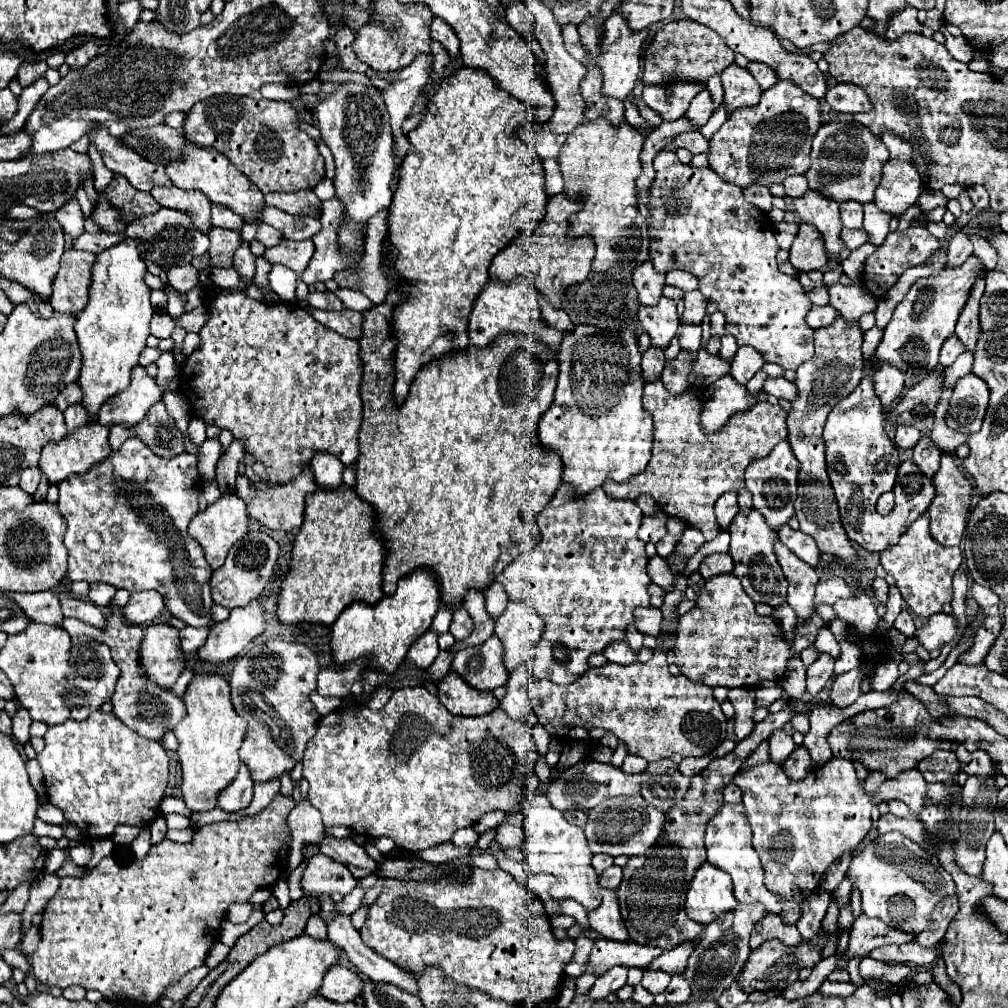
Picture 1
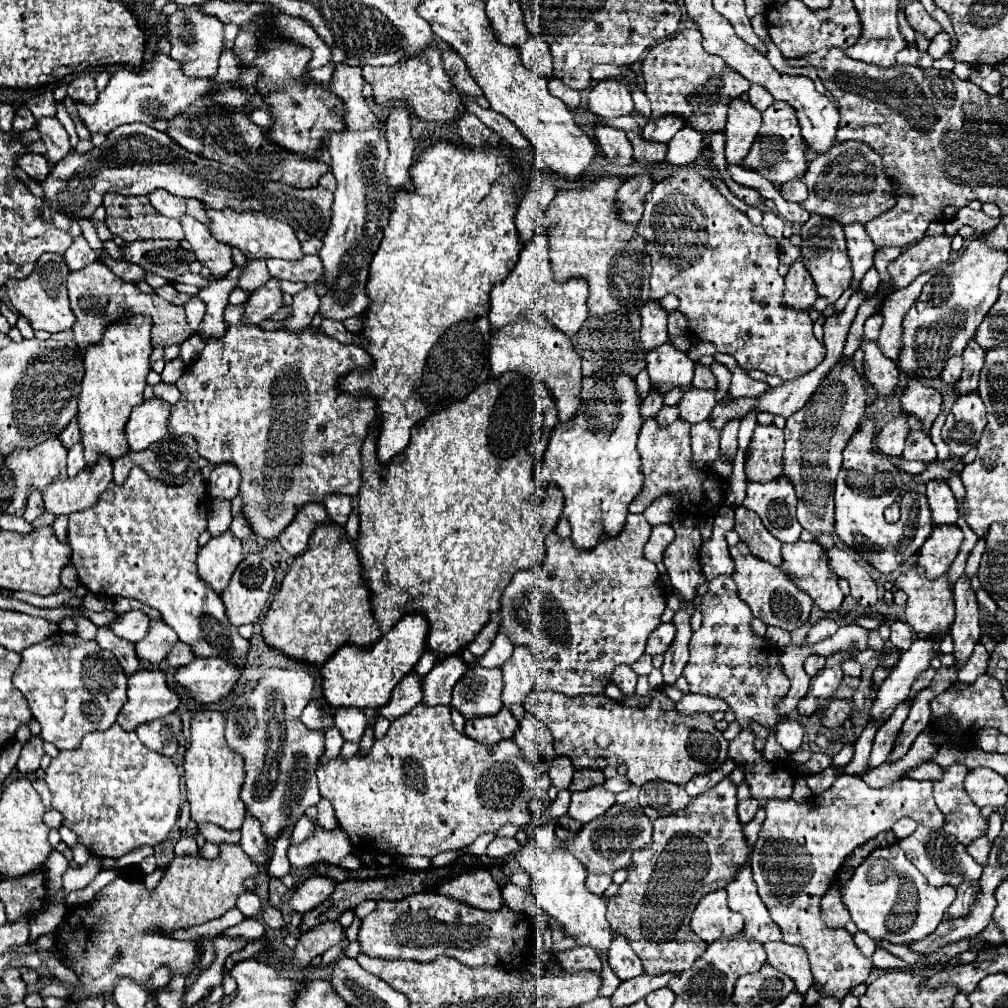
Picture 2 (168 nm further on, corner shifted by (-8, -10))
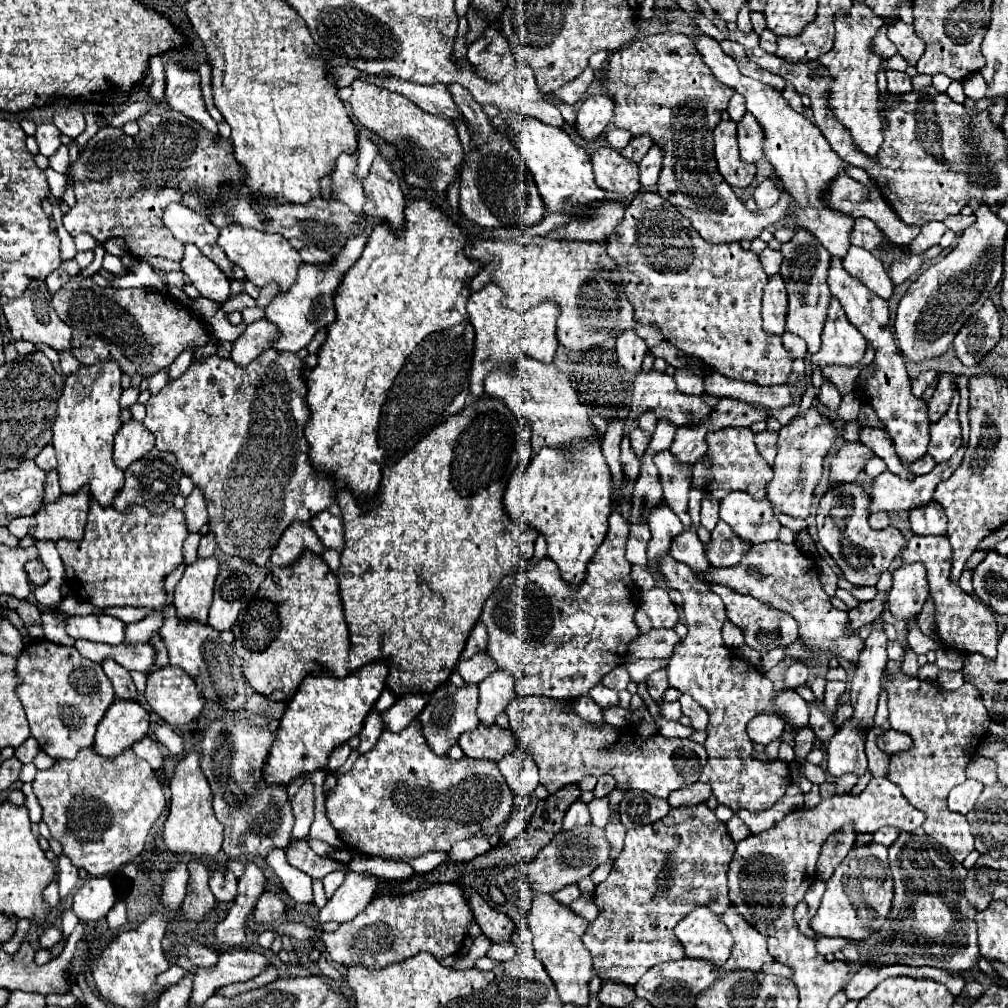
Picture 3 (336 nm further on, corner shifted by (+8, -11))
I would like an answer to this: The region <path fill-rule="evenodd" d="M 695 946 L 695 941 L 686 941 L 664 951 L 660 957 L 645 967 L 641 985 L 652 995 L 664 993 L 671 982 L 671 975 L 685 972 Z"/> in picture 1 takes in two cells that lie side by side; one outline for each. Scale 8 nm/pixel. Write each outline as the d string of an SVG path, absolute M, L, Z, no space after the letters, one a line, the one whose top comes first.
M695 941L681 942L678 946L671 948L671 950L664 951L647 968L651 970L664 970L664 972L668 972L671 975L683 974L685 968L687 968L690 956L694 953L695 946Z
M645 967L641 985L652 995L664 993L671 982L671 974L664 970L651 970Z

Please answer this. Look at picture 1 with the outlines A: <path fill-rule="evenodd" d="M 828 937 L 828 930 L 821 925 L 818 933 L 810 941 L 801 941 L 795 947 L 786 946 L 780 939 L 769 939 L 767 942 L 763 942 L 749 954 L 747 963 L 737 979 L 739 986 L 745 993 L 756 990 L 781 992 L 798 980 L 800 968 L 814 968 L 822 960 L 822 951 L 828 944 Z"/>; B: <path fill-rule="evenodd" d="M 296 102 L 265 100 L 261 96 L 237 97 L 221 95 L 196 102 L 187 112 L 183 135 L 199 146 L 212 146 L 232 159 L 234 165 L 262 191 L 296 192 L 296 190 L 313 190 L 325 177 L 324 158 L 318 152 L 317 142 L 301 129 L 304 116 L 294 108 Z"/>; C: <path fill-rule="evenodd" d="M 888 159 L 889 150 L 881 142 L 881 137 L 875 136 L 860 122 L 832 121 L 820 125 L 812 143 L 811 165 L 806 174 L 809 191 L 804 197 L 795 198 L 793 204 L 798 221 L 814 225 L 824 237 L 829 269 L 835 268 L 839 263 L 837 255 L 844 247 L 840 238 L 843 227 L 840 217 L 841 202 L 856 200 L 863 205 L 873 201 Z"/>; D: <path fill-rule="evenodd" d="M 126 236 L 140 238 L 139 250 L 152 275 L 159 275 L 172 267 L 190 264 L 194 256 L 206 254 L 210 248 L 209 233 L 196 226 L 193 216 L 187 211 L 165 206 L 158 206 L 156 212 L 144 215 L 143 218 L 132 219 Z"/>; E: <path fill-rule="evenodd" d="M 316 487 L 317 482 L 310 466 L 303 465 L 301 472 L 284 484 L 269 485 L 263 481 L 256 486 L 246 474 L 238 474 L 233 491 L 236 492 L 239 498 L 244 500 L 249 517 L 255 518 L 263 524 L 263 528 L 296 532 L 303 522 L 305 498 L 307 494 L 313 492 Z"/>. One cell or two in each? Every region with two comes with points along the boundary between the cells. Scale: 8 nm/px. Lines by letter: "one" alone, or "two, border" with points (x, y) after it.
A: one
B: one
C: two, border (809, 191), (816, 189), (840, 202)
D: one
E: one

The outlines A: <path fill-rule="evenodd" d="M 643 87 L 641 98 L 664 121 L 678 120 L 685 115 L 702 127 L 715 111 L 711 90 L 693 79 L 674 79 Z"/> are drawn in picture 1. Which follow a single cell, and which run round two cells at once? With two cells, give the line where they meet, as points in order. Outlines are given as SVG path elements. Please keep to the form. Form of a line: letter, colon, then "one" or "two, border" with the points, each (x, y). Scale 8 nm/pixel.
A: two, border (704, 86), (689, 102), (685, 115)

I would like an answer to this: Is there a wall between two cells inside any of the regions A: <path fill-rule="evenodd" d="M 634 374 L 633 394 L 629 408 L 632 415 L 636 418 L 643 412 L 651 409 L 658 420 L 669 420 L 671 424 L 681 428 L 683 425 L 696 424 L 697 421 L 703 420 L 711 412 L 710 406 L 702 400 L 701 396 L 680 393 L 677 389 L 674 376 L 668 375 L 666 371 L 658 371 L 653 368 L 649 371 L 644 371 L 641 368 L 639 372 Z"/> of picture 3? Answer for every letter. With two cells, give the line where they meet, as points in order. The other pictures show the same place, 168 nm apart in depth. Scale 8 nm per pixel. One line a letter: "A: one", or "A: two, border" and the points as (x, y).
A: one

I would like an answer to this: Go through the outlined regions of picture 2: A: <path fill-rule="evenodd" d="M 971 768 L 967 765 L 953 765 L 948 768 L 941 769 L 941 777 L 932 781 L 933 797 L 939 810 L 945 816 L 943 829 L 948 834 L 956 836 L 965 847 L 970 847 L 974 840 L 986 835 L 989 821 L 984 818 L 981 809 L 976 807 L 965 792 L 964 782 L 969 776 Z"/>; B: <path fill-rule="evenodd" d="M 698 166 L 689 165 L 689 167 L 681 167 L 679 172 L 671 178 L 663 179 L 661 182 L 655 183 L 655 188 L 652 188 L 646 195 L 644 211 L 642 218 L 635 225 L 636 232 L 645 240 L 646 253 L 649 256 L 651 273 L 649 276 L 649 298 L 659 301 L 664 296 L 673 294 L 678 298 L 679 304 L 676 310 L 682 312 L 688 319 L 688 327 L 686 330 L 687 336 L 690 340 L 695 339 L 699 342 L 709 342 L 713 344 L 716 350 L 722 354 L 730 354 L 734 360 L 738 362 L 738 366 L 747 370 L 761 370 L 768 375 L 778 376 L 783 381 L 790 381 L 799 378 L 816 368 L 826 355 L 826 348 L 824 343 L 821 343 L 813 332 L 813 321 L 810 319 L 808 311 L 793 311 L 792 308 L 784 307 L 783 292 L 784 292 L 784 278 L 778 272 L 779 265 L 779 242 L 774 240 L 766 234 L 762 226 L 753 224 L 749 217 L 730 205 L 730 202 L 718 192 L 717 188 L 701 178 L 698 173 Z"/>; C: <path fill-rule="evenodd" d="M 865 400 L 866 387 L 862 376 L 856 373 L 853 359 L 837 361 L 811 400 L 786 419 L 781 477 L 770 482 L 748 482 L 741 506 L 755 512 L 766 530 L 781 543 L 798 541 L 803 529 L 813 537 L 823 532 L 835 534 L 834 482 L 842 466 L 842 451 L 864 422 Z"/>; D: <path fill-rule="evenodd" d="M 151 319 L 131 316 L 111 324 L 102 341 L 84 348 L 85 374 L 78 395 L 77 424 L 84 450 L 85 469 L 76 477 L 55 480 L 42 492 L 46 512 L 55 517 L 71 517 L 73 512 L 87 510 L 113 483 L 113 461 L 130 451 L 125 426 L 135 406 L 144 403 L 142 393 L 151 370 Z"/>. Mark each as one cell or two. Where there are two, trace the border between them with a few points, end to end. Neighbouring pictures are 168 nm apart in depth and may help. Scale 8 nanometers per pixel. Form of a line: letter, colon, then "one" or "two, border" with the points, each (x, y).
A: one
B: one
C: two, border (781, 477), (783, 476), (793, 488), (796, 499), (796, 518), (803, 528)
D: two, border (112, 461), (105, 455), (102, 455), (90, 468), (85, 469)

